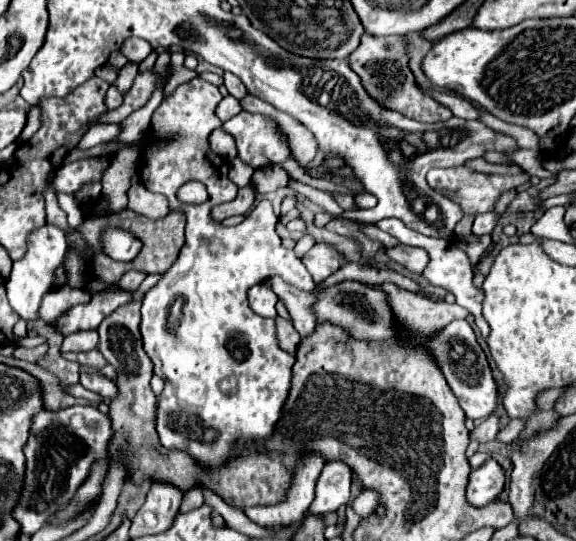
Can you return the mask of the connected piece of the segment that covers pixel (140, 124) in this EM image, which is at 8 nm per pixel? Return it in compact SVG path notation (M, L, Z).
M159 84L159 88L153 92L151 100L139 110L139 112L133 112L129 116L129 120L121 122L123 124L123 134L117 138L117 140L123 140L123 142L131 142L131 140L139 140L143 138L143 134L149 130L149 124L151 124L151 114L157 110L157 106L161 104L163 100L163 84Z

